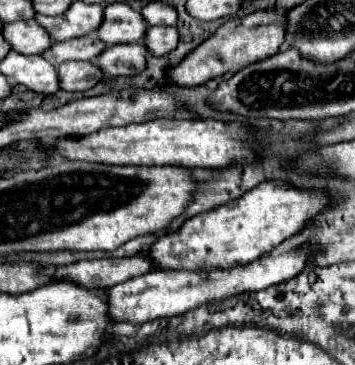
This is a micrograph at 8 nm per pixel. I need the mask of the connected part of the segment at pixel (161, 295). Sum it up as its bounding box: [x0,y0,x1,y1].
[107,248,309,324]

